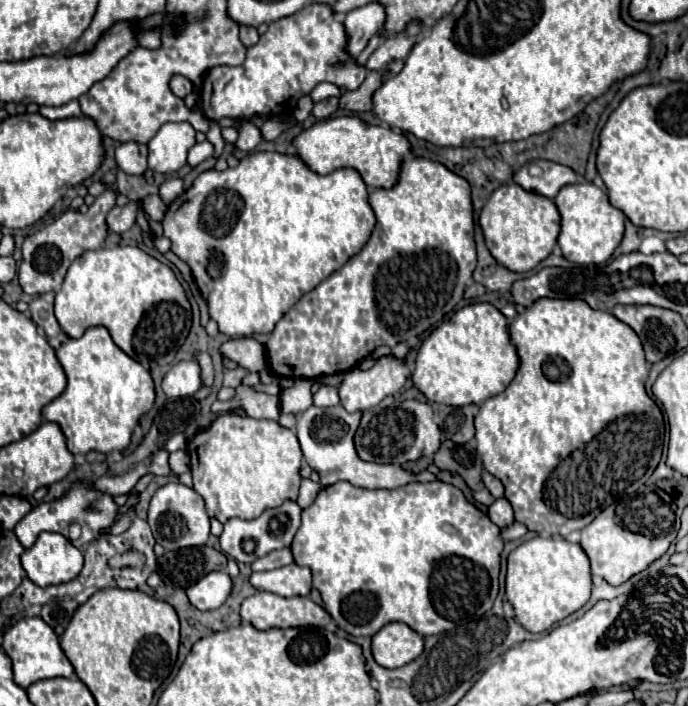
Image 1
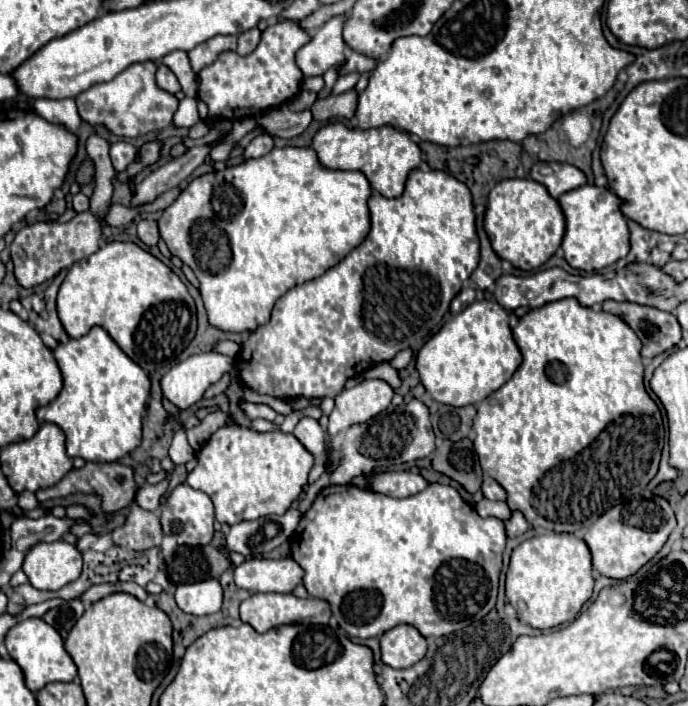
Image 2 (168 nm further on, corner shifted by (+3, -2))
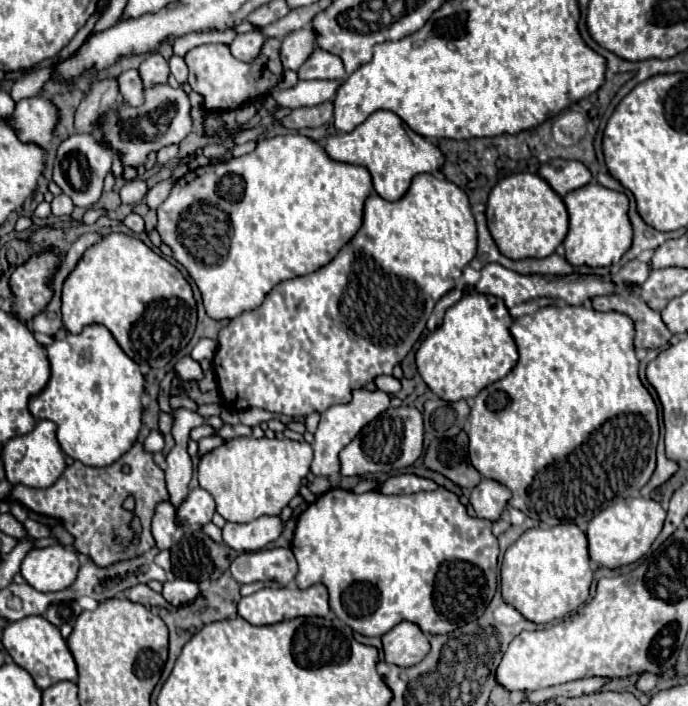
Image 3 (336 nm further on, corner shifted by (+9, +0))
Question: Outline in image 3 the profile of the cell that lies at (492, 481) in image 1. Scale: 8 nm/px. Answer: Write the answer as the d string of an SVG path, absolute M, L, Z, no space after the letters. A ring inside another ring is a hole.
M483 479L469 495L469 503L475 515L487 521L497 521L511 499L511 491L493 479Z

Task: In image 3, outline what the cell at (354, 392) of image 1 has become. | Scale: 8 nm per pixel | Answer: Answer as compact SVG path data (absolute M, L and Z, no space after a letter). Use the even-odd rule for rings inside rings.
M357 389L357 391L353 391L353 399L349 403L333 405L327 411L323 411L319 427L315 431L315 443L313 443L315 457L311 463L311 473L315 477L325 477L325 479L339 475L339 451L355 439L355 435L359 433L359 429L363 429L363 425L371 423L387 407L389 407L389 395L387 393L383 393L383 391L371 393L367 389Z

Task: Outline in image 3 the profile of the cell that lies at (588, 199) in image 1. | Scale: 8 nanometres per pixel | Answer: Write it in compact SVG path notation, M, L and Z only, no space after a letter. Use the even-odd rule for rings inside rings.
M589 183L577 191L567 193L563 201L569 211L569 233L563 241L565 259L575 267L607 267L617 263L633 241L633 227L629 221L629 197L603 185Z

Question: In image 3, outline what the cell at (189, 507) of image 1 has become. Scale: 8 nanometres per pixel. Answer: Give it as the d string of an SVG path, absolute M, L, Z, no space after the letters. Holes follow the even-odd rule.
M197 487L197 489L193 489L189 493L189 497L185 499L185 503L179 507L177 519L183 525L187 525L187 523L201 523L203 525L203 523L211 521L213 513L215 513L215 501L213 501L213 497L205 489Z

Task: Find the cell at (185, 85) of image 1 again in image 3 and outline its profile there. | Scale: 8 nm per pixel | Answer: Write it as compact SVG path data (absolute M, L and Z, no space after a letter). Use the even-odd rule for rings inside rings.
M151 53L147 55L147 59L139 65L139 75L145 87L157 85L157 83L167 83L169 77L169 63L159 55L159 53Z

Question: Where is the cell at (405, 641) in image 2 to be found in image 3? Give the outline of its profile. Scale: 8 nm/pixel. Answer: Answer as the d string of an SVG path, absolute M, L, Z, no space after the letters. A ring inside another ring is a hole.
M401 621L381 637L385 661L399 667L417 665L431 649L427 635L411 621Z

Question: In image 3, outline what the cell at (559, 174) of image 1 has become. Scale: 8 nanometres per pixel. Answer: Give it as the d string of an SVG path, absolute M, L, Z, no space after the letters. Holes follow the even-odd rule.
M553 159L551 163L545 163L539 169L539 175L561 195L591 183L591 171L579 163L579 161L567 161L567 159Z

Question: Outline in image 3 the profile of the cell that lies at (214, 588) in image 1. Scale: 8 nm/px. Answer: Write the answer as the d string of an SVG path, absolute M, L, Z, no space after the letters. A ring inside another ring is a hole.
M173 579L163 583L161 595L171 603L171 605L183 605L187 601L193 601L199 595L199 587L193 581L185 579Z

